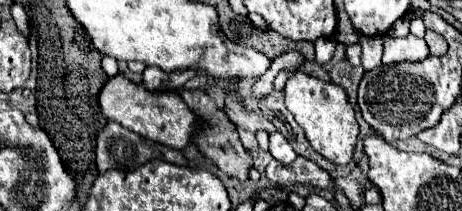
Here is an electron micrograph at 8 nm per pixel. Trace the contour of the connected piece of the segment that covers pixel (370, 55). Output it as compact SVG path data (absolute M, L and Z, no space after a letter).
M361 36L359 44L363 46L361 58L363 58L365 70L373 70L382 65L383 39L381 36Z

